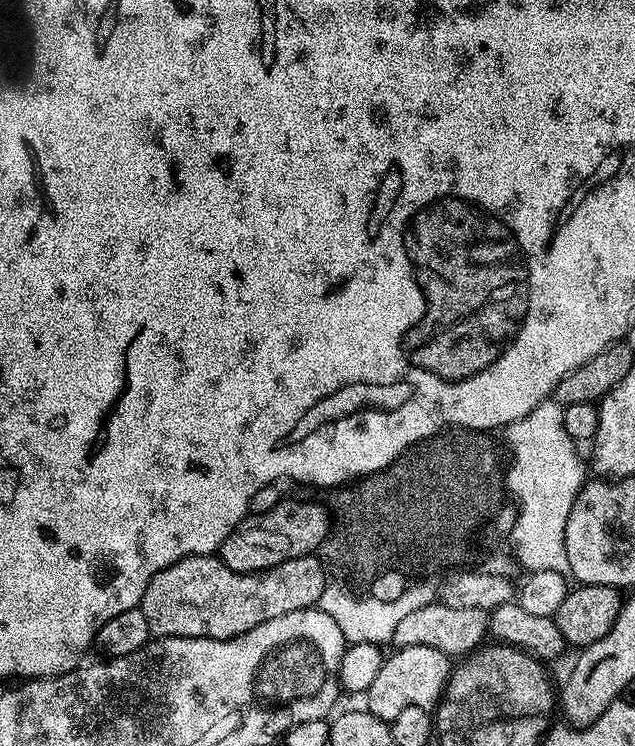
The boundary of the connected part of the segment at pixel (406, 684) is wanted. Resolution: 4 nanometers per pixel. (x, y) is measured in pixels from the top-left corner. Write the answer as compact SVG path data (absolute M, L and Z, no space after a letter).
M430 646L396 648L393 653L392 657L389 655L383 661L377 677L366 691L367 711L385 722L398 718L399 712L406 710L406 706L422 706L431 709L439 704L450 675L449 657Z

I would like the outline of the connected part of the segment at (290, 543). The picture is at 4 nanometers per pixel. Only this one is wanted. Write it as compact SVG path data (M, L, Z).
M286 498L281 499L280 504L270 510L244 517L244 521L232 531L230 538L222 542L218 553L220 561L230 566L230 570L235 572L260 572L263 568L273 568L275 564L281 564L290 558L313 555L329 534L328 518L330 518L330 512L326 509L311 505L291 504Z

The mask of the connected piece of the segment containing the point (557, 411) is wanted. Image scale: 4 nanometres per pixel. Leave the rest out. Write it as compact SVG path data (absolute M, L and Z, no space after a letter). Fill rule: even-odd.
M549 398L543 400L538 406L534 406L534 410L530 410L530 414L509 424L506 429L508 448L512 451L512 461L507 461L506 464L506 488L511 493L517 508L517 522L514 524L510 547L516 551L512 552L519 567L528 572L538 570L568 572L566 542L564 541L566 518L570 518L570 510L574 506L576 496L586 483L586 475L584 476L586 464L585 461L584 464L580 461L581 449L570 438L570 434L566 434L566 430L562 426L563 414L563 407Z

